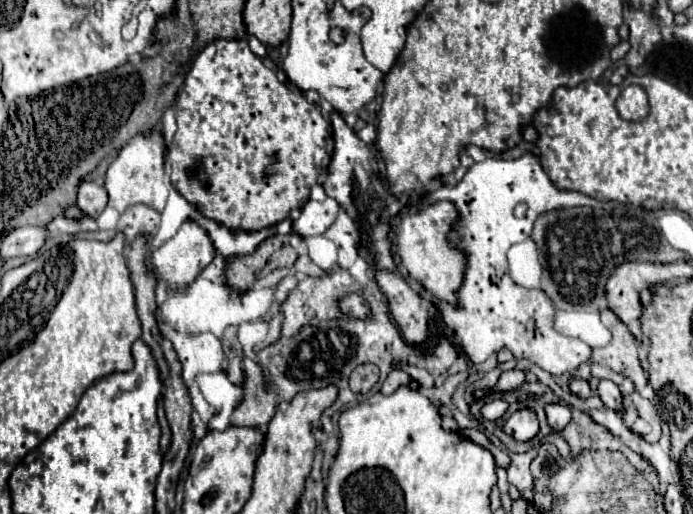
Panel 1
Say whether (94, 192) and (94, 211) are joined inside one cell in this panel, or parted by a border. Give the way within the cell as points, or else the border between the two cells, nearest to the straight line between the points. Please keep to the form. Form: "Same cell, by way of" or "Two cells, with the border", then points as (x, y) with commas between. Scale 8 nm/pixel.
Same cell, by way of (96, 201)

